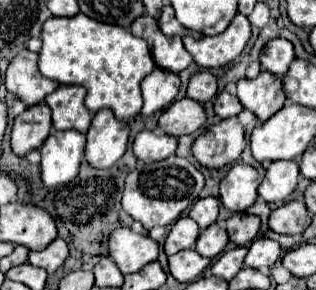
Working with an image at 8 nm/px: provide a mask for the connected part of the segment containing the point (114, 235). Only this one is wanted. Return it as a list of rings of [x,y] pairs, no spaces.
[[[117,228],[109,236],[109,256],[115,260],[121,274],[139,272],[145,264],[155,262],[157,254],[159,244],[131,228]]]

